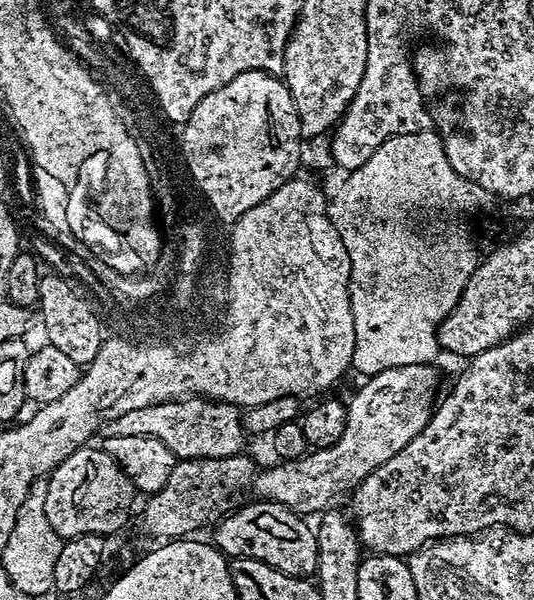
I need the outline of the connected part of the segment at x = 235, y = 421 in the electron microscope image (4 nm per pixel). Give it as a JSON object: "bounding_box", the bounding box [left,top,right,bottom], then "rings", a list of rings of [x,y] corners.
{"bounding_box":[103,396,247,460],"rings":[[[190,396],[188,398],[176,398],[174,402],[160,402],[151,404],[147,408],[135,408],[135,412],[127,412],[115,420],[111,420],[103,427],[105,438],[111,436],[151,436],[155,440],[163,440],[167,448],[178,460],[182,458],[226,458],[242,453],[246,449],[245,438],[247,431],[243,421],[243,414],[238,407],[226,402],[214,402],[207,398]]]}

